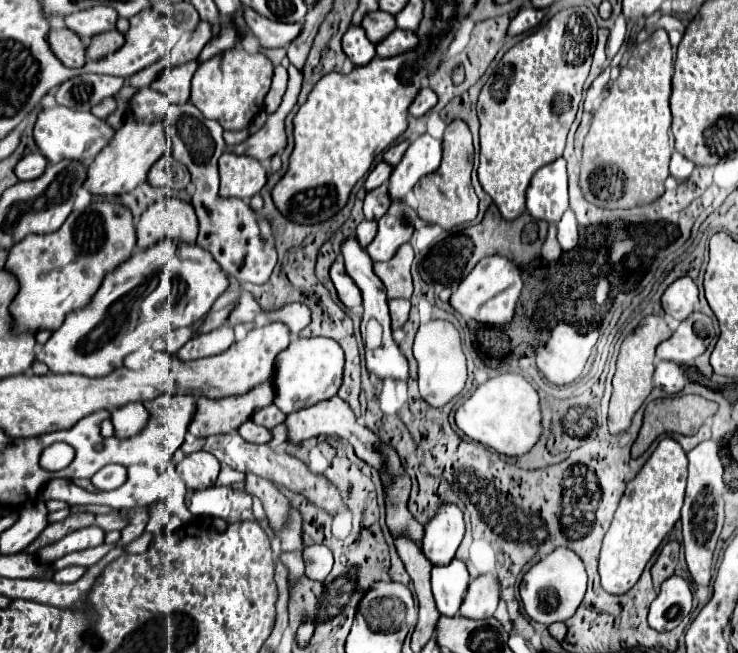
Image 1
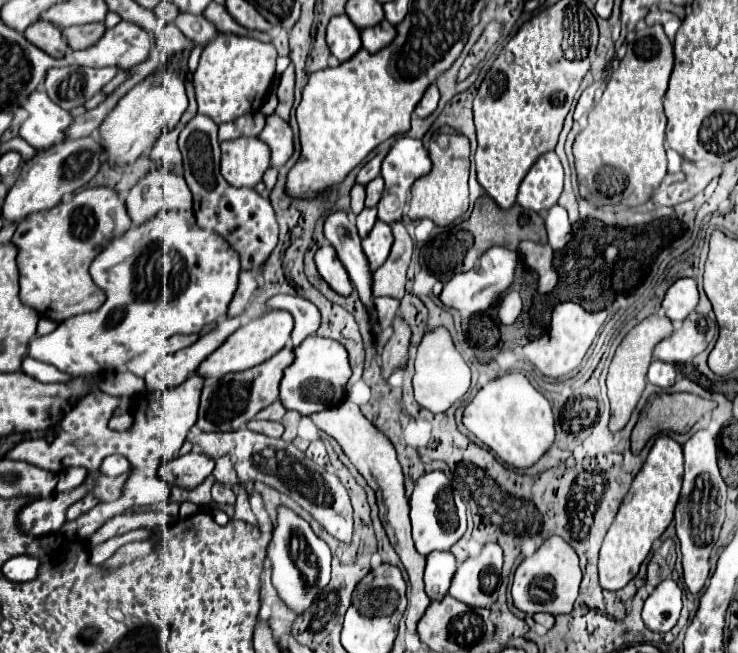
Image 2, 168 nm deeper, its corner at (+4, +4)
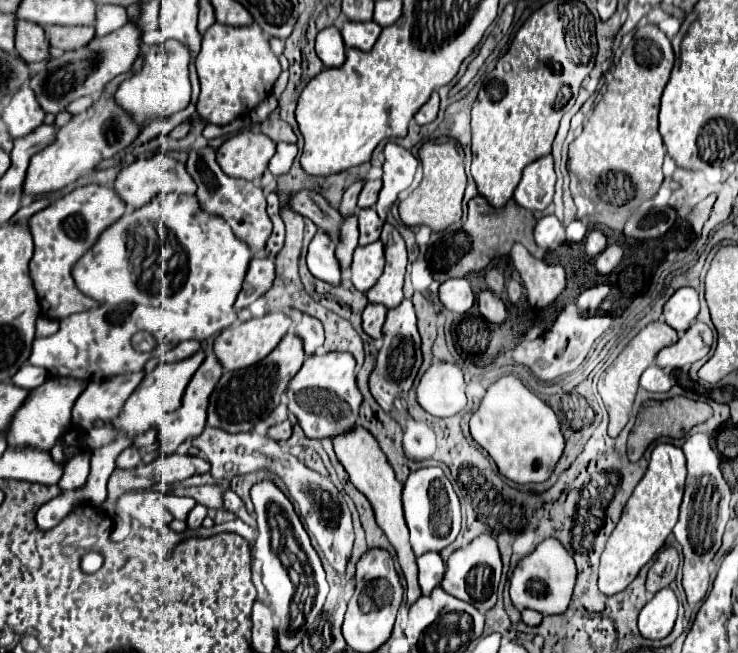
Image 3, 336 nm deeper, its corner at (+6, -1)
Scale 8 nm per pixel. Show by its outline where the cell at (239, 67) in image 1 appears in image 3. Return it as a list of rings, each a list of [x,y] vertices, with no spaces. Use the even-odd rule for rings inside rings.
[[[252,22],[248,26],[212,24],[204,32],[202,50],[196,56],[196,70],[200,78],[200,98],[196,112],[212,124],[228,124],[242,114],[250,114],[268,94],[282,68],[278,56],[272,52],[262,28]]]

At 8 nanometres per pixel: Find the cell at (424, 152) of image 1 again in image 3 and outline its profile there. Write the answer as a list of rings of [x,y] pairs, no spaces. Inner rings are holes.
[[[388,142],[384,148],[384,186],[380,190],[380,198],[376,202],[376,212],[378,216],[384,220],[384,208],[390,208],[396,200],[398,194],[406,188],[410,188],[416,168],[418,168],[418,160],[400,144],[396,142]]]

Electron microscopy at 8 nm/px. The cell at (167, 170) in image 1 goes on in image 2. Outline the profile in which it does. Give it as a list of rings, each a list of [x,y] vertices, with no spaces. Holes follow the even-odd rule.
[[[176,127],[174,131],[166,131],[154,145],[152,153],[150,153],[150,159],[156,161],[158,165],[178,165],[180,163],[180,151],[178,151],[178,145],[176,145],[176,139],[178,139],[178,133],[180,133],[180,127]]]

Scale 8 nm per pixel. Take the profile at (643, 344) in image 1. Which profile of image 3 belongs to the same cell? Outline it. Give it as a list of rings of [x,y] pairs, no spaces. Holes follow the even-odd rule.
[[[656,320],[656,322],[650,322],[646,328],[642,328],[630,342],[628,346],[620,352],[620,356],[604,370],[604,374],[600,376],[598,380],[598,392],[604,400],[604,406],[610,414],[610,424],[608,424],[608,434],[612,438],[616,438],[622,428],[626,426],[628,418],[630,418],[630,412],[632,412],[632,404],[634,404],[634,396],[638,392],[638,380],[642,376],[642,372],[656,360],[656,354],[664,348],[664,346],[670,346],[678,340],[676,336],[676,330],[670,328],[664,320]]]

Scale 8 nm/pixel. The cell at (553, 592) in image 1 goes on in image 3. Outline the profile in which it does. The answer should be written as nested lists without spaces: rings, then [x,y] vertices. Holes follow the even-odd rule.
[[[556,538],[542,540],[532,554],[522,558],[510,578],[510,598],[518,610],[530,608],[540,614],[560,614],[568,608],[576,582],[576,566],[568,550]]]

